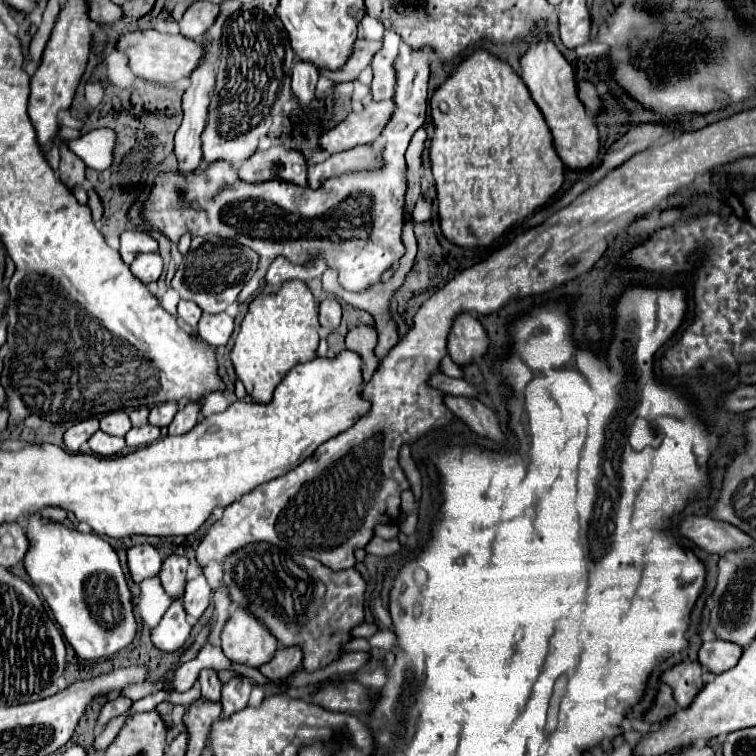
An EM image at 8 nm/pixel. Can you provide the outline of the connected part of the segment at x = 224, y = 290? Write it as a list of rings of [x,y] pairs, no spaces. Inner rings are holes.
[[[213,234],[197,236],[193,238],[189,252],[183,256],[183,262],[171,280],[171,288],[177,290],[183,300],[197,302],[203,312],[219,314],[237,300],[243,284],[257,270],[257,260],[259,256],[251,248],[237,244],[235,240],[219,238]]]

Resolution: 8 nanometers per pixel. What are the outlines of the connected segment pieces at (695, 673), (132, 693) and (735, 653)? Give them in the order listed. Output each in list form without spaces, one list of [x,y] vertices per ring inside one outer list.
[[[681,662],[661,674],[661,680],[673,688],[679,708],[687,708],[703,688],[701,666],[697,662]]]
[[[145,681],[139,684],[132,684],[125,687],[121,691],[121,695],[130,698],[133,702],[145,697],[146,695],[150,694],[153,691],[153,688],[163,688],[163,684],[161,682],[151,683]]]
[[[725,640],[705,642],[699,650],[699,664],[705,666],[713,674],[721,674],[733,668],[743,654],[743,646]]]

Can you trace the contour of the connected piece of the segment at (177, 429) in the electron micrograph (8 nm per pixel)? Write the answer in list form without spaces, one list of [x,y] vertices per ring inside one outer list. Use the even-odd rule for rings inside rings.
[[[191,402],[185,408],[181,408],[175,414],[173,422],[169,424],[169,434],[185,434],[185,432],[189,432],[197,424],[199,410],[201,410],[201,404],[197,404],[197,402]]]

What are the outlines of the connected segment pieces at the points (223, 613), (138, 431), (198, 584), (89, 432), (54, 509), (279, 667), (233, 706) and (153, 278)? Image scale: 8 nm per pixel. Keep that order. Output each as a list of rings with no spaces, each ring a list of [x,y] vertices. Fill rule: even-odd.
[[[224,585],[214,591],[213,598],[217,615],[214,618],[216,619],[215,622],[211,625],[211,638],[213,638],[213,636],[217,636],[217,634],[222,631],[222,628],[228,618],[228,607],[231,602],[227,589]]]
[[[145,424],[145,426],[139,426],[139,428],[131,428],[125,436],[127,440],[127,446],[131,448],[139,448],[139,446],[147,446],[151,442],[155,442],[159,438],[161,430],[157,426],[151,426],[151,424]]]
[[[199,574],[193,580],[189,580],[185,584],[185,592],[183,592],[183,608],[185,608],[185,612],[193,620],[201,618],[201,614],[205,612],[205,608],[211,602],[211,594],[213,592],[211,592],[211,588],[209,588],[209,584],[207,584],[203,574]]]
[[[89,418],[89,420],[83,420],[75,426],[71,426],[65,432],[65,448],[69,452],[79,452],[81,444],[87,442],[97,430],[99,430],[99,420],[97,418]]]
[[[45,506],[45,508],[41,508],[41,516],[63,522],[63,520],[67,518],[67,510],[63,510],[63,508],[59,508],[59,506]]]
[[[279,646],[273,660],[263,664],[259,670],[269,680],[281,680],[287,674],[291,674],[293,670],[297,670],[301,666],[301,662],[303,662],[303,652],[301,652],[299,646],[287,646],[287,648]],[[269,664],[273,664],[273,668],[269,668]]]
[[[233,676],[227,684],[223,684],[223,696],[221,696],[223,716],[231,716],[231,714],[243,710],[249,702],[249,694],[251,694],[253,686],[255,686],[255,682],[245,676]]]
[[[157,252],[153,254],[139,254],[133,264],[131,264],[131,272],[143,282],[143,284],[149,284],[149,282],[157,282],[159,276],[161,276],[161,270],[163,270],[163,260]]]

